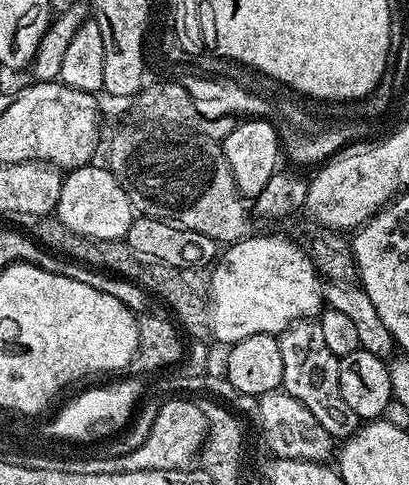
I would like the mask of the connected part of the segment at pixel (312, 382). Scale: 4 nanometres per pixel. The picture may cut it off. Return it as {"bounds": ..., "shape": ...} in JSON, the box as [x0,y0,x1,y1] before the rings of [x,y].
{"bounds":[278,319,358,438],"shape":[[[313,319],[300,320],[281,333],[278,345],[280,358],[284,358],[284,391],[292,394],[292,398],[304,402],[304,406],[312,410],[316,422],[320,422],[320,426],[324,426],[330,436],[345,438],[358,431],[358,416],[352,414],[352,409],[346,405],[344,398],[340,398],[340,357],[328,350],[320,324]]]}

